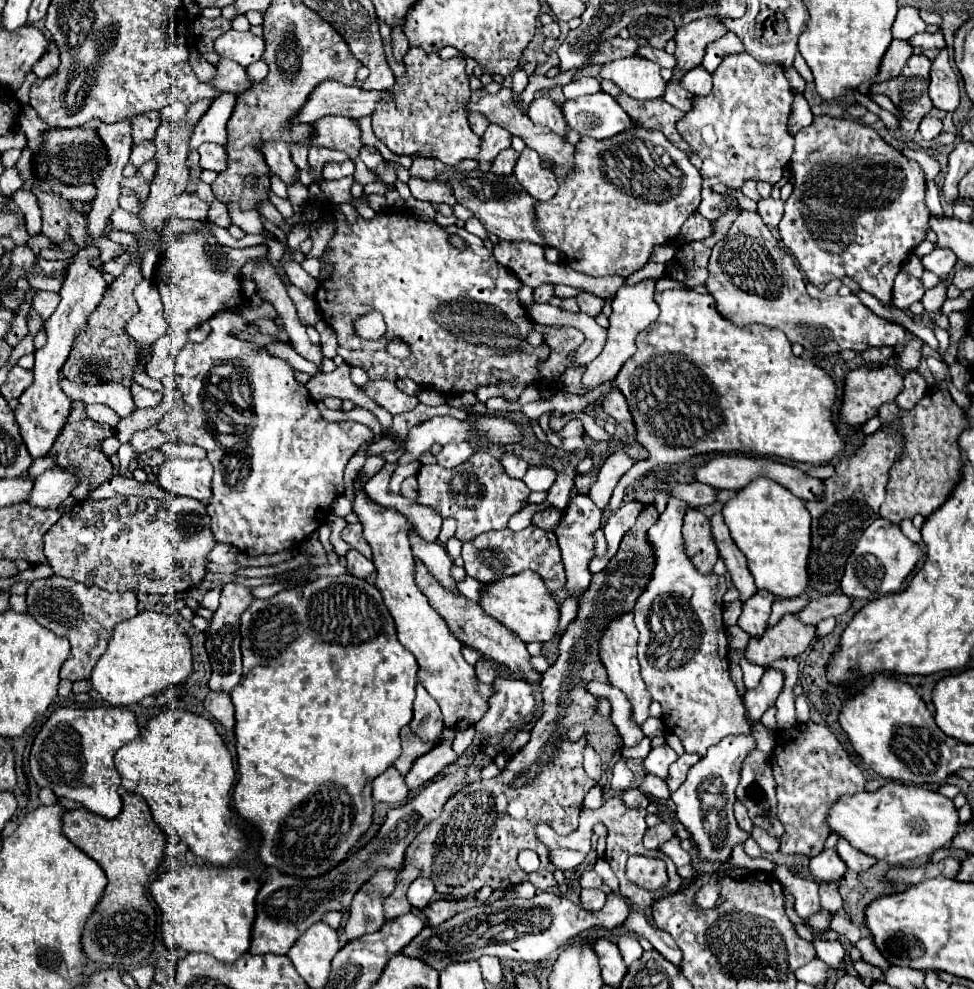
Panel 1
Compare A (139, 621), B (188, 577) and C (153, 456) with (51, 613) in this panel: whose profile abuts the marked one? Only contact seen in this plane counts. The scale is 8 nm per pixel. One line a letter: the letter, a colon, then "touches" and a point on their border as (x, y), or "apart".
A: touches (108, 641)
B: touches (94, 585)
C: apart

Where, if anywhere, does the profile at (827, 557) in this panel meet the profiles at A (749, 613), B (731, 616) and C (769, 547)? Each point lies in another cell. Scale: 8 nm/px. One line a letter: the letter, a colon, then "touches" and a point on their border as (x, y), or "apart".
A: apart
B: apart
C: touches (810, 543)

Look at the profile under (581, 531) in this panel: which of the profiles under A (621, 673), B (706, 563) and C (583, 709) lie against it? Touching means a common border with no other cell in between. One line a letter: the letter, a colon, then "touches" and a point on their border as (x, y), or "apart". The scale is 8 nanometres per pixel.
A: apart
B: apart
C: touches (588, 587)

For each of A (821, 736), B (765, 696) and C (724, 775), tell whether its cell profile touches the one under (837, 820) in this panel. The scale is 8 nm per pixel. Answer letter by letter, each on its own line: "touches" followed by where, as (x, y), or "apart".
A: touches (836, 801)
B: apart
C: apart

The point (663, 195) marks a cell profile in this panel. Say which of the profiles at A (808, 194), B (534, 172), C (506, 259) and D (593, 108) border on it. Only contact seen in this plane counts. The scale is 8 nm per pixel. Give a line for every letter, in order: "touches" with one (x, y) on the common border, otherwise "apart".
A: apart
B: touches (554, 195)
C: touches (591, 275)
D: touches (593, 138)

